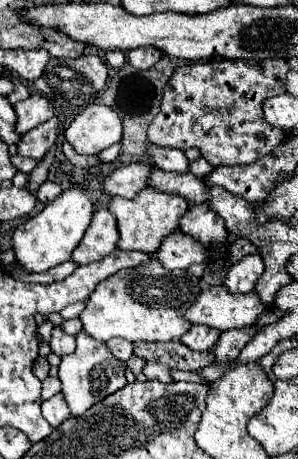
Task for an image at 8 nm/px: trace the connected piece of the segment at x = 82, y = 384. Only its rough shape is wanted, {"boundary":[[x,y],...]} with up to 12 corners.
{"boundary":[[76,334],[58,378],[72,416],[126,384],[106,342]]}

